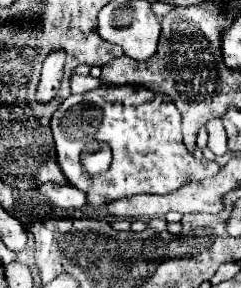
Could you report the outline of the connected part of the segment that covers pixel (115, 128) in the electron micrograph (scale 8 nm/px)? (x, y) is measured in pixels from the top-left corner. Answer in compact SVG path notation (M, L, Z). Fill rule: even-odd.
M101 87L95 91L83 93L83 95L71 95L53 113L51 129L53 129L59 167L73 187L87 193L87 201L95 209L103 207L109 201L133 197L139 193L159 193L159 195L173 193L191 181L201 181L205 177L213 177L221 169L217 161L195 159L187 151L187 147L183 145L183 139L181 139L181 115L169 97L151 93L149 89L145 89L145 93L137 93L137 91L139 89L135 89L135 93L131 93L131 87L117 87L117 89ZM95 139L103 141L111 147L113 163L107 173L97 175L97 177L87 177L85 171L79 171L79 153L81 153L81 145L95 141Z

